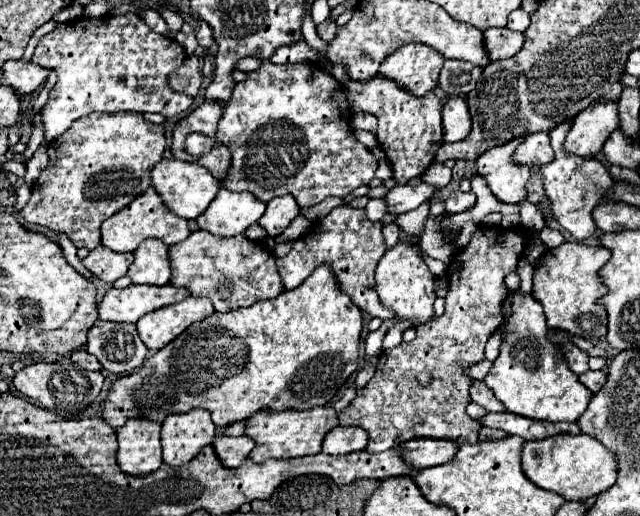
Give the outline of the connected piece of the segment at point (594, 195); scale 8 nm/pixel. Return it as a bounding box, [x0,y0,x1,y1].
[540,118,612,240]

